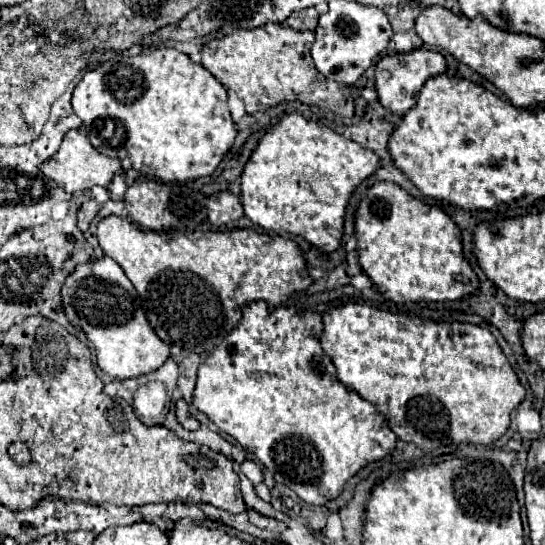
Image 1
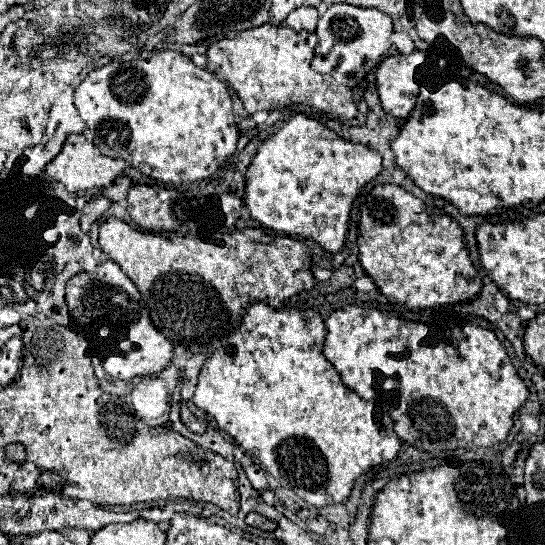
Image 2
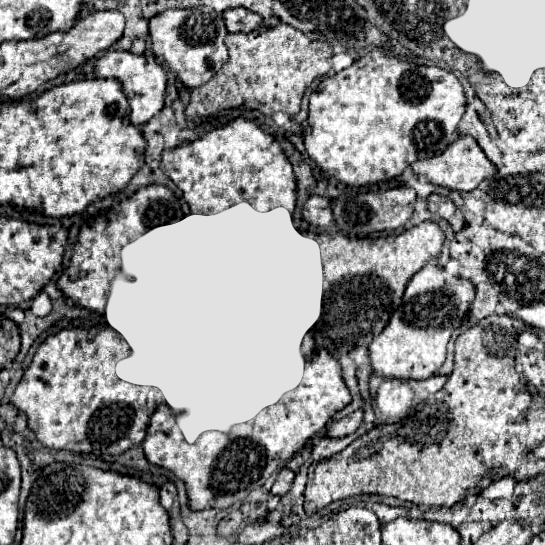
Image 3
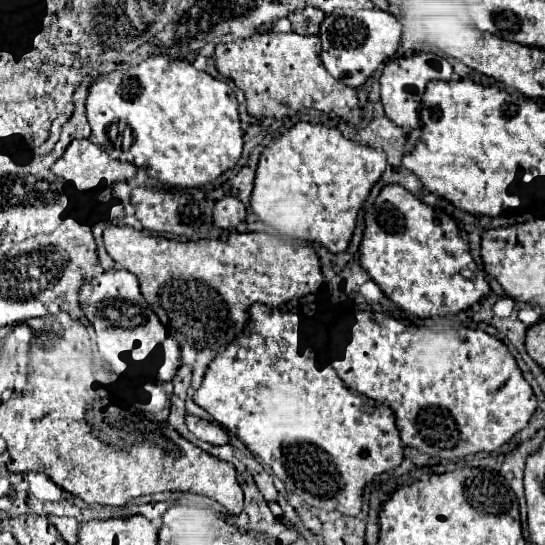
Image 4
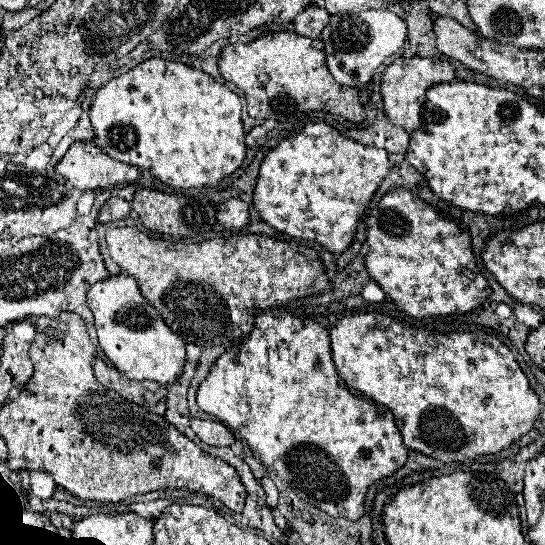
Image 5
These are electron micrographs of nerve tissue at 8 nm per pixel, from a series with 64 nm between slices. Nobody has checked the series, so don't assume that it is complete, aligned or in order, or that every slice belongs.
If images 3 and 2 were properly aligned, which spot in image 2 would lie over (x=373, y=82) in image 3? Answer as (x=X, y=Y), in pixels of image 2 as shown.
(x=171, y=82)

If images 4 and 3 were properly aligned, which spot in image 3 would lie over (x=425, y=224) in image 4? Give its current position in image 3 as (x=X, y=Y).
(x=119, y=224)

